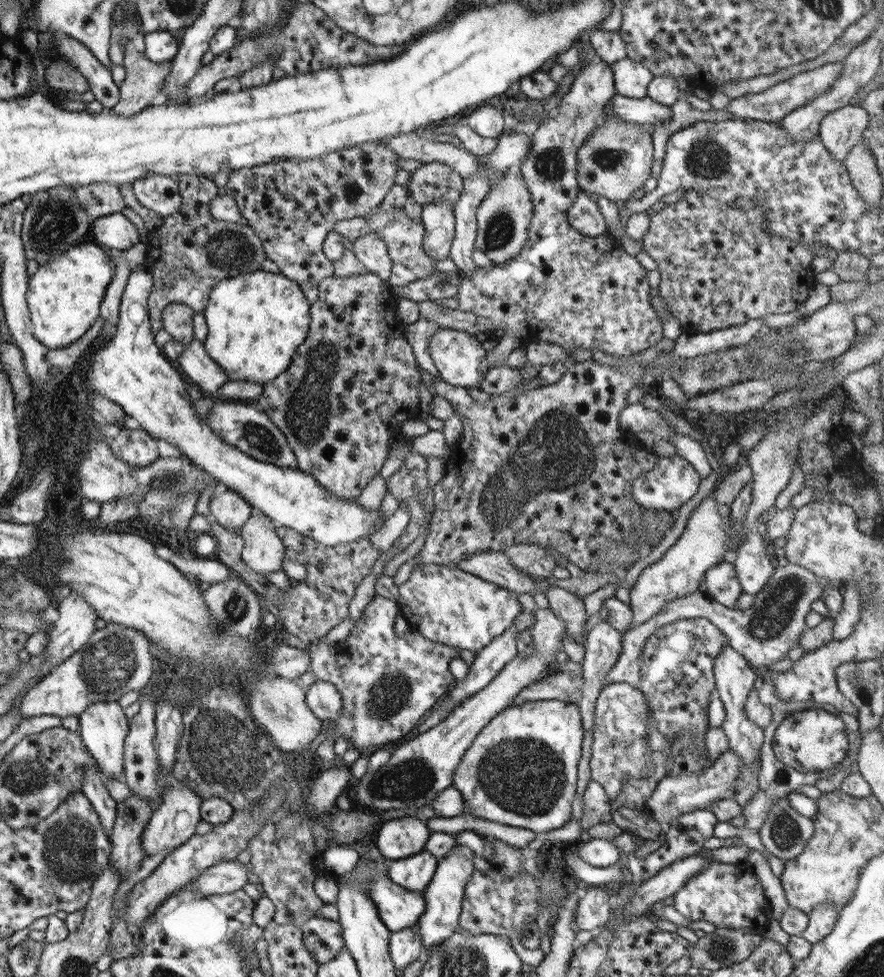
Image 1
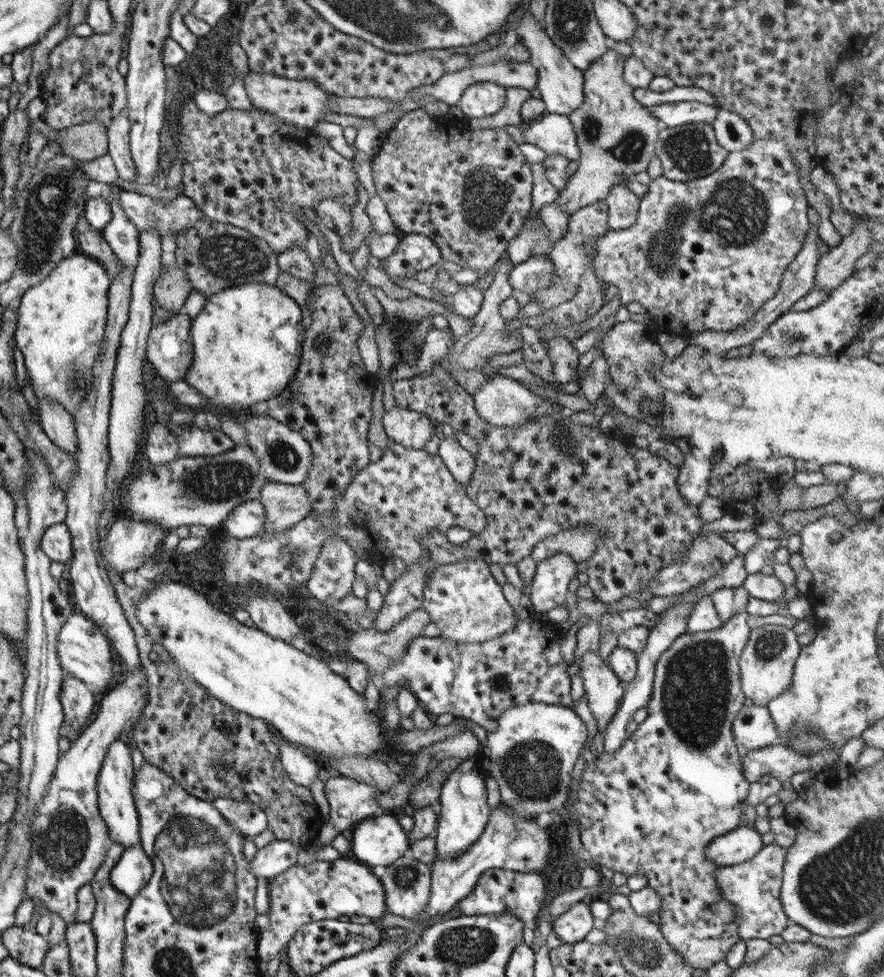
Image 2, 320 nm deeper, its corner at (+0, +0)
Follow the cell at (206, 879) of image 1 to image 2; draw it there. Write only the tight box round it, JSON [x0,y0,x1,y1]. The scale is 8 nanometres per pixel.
[247,839,298,880]

